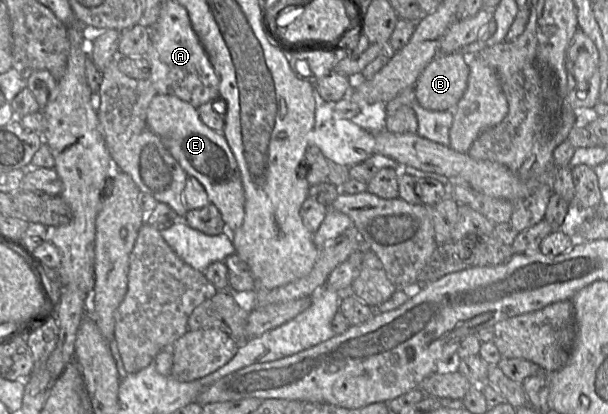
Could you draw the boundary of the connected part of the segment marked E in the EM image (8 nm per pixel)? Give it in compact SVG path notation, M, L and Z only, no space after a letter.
M157 94L153 97L147 111L147 123L151 130L162 138L188 176L195 177L203 185L210 202L221 212L226 231L233 233L237 230L242 225L245 216L245 193L238 164L223 133L208 127L201 120L198 108L171 94Z

